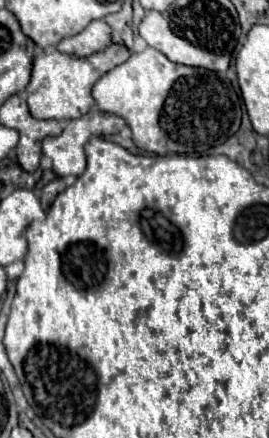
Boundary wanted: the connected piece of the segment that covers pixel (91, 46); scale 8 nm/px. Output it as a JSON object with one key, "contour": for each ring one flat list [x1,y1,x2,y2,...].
{"contour":[[94,20,80,34,64,38,56,48,64,54,74,54,74,56,84,58,84,56,90,56,90,54,102,50,110,42,112,42,110,26,104,20]]}

